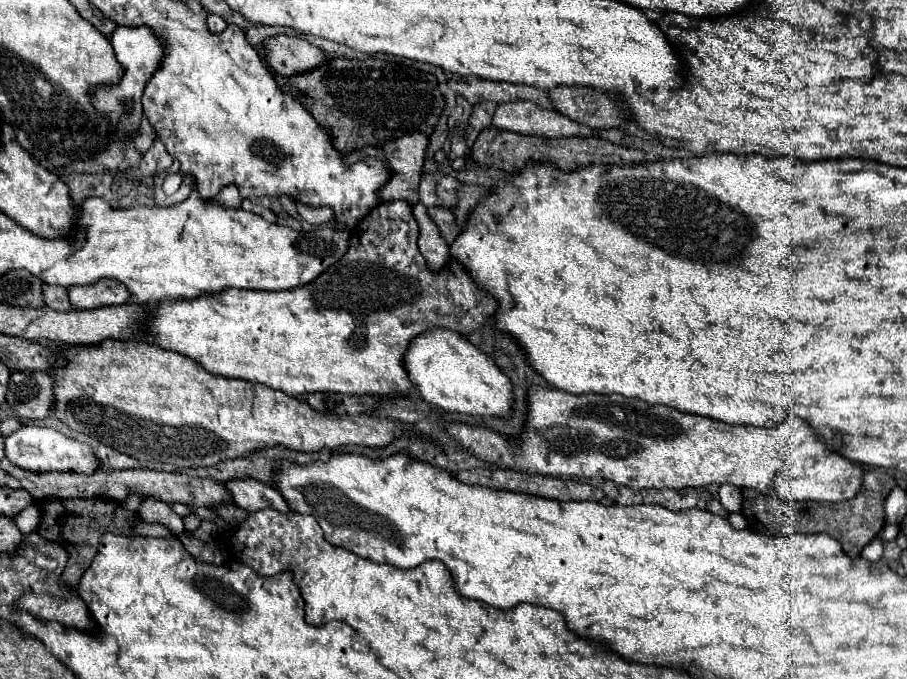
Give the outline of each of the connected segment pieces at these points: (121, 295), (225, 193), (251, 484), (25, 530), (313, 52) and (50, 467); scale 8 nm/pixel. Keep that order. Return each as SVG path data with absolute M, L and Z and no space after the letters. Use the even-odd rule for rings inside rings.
M100 280L96 284L72 286L68 288L68 294L72 306L80 310L124 304L130 298L128 288L122 282L114 282L114 280Z
M228 184L214 198L210 198L208 202L212 202L212 204L224 204L226 208L240 208L242 198L240 198L238 188L234 184Z
M230 480L226 482L230 494L234 494L234 504L248 510L248 512L258 512L264 508L272 508L278 512L290 512L288 502L284 496L274 490L274 486L262 484L258 480Z
M30 504L28 508L24 508L18 516L16 516L16 526L22 534L30 534L34 532L34 526L38 526L38 508L34 504Z
M272 36L264 44L268 66L278 76L294 76L328 62L328 56L300 36Z
M22 426L20 430L16 430L14 434L10 434L6 438L6 446L4 446L6 458L16 464L22 466L24 470L30 472L80 472L80 474L94 474L96 470L100 470L102 462L98 460L96 452L84 444L78 442L74 438L68 438L52 428L40 428L40 426Z

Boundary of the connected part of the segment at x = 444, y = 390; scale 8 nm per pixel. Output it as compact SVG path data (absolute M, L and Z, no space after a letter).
M430 330L420 334L414 338L414 344L410 344L404 364L422 398L444 412L480 418L510 418L514 414L514 392L510 378L500 366L496 366L494 358L456 332Z

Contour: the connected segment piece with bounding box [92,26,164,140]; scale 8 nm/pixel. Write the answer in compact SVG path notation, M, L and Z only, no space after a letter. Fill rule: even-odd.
M118 26L110 38L110 44L116 52L118 62L124 64L126 72L124 72L124 78L118 86L98 88L92 96L92 102L100 114L106 114L112 120L112 126L114 126L112 140L120 140L122 136L132 138L132 136L136 136L138 126L140 126L140 118L142 118L142 102L140 102L142 92L144 92L148 80L152 78L152 74L158 70L158 66L164 58L164 48L162 48L162 40L154 34L154 30L150 30L150 26L138 26L138 28Z

